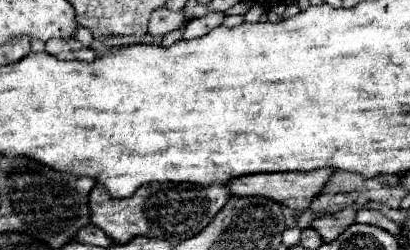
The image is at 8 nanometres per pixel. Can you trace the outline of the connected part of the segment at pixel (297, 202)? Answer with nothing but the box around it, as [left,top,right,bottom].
[227,168,333,211]

